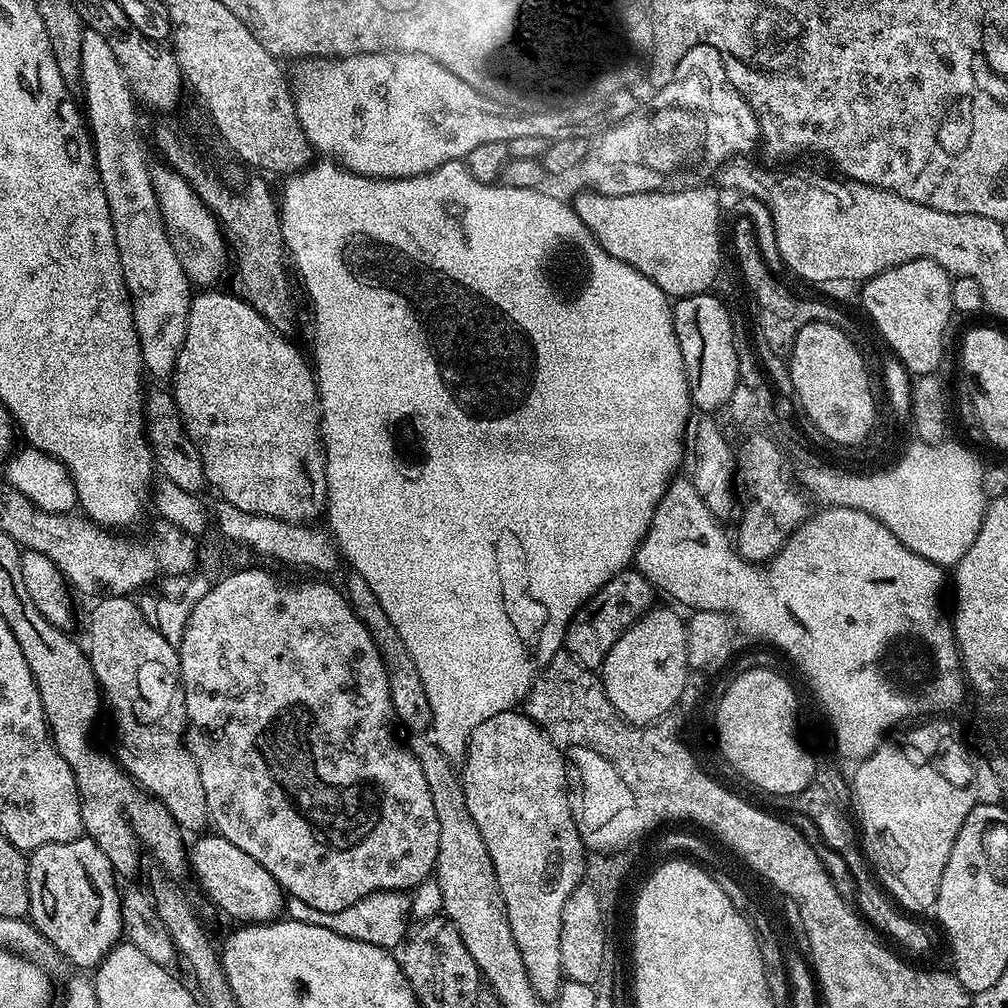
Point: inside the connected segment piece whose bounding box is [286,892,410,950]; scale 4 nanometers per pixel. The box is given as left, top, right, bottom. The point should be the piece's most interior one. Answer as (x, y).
(381, 918)

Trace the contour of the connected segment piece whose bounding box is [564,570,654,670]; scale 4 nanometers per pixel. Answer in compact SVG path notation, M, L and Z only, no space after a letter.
M635 570L619 572L602 590L598 590L586 603L581 604L574 618L568 624L564 635L564 648L567 655L573 656L583 668L599 669L604 663L606 654L626 634L626 630L641 620L654 607L652 601L654 589L650 581L642 573Z

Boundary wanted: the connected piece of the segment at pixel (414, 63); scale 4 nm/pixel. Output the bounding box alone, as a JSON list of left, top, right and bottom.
[294,52,548,180]

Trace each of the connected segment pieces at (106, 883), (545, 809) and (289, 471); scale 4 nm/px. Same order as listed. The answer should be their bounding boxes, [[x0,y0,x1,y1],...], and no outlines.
[[28,838,124,970],[462,710,586,1002],[170,290,328,525]]

